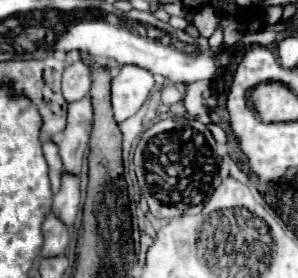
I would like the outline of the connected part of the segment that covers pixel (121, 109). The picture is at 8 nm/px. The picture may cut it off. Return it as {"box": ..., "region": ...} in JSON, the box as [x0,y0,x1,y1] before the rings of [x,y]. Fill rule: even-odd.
{"box":[112,66,154,124],"region":[[[138,66],[120,68],[118,76],[112,80],[112,108],[118,124],[140,110],[152,86],[154,86],[154,78],[148,70]]]}

